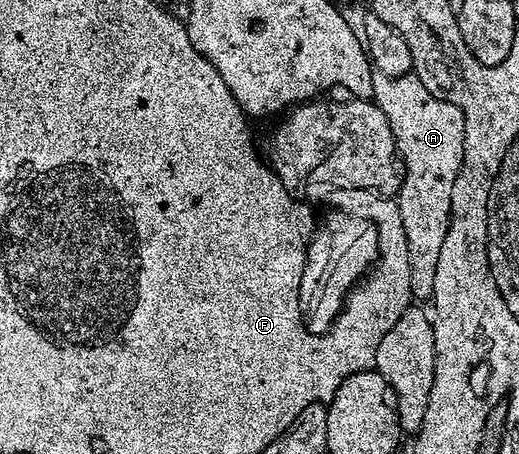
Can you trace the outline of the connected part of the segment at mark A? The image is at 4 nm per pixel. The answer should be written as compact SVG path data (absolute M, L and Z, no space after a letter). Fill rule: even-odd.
M414 73L387 77L373 75L372 102L387 117L403 168L401 187L396 193L397 212L407 237L407 265L411 273L409 290L412 298L432 300L435 265L439 265L439 249L449 228L451 189L463 161L465 112L455 105L433 97Z

